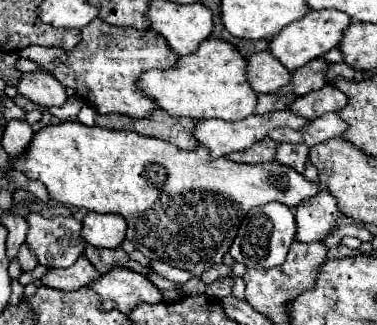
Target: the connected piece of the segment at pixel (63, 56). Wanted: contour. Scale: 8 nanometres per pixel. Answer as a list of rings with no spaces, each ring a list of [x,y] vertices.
[[[93,19],[87,27],[81,29],[81,41],[71,50],[45,49],[45,47],[25,47],[17,53],[23,59],[39,63],[43,69],[53,73],[66,88],[73,88],[81,99],[91,103],[97,113],[123,113],[131,117],[147,115],[155,109],[137,87],[135,81],[143,71],[149,69],[169,69],[177,63],[177,55],[165,45],[161,35],[145,29],[119,29]]]

